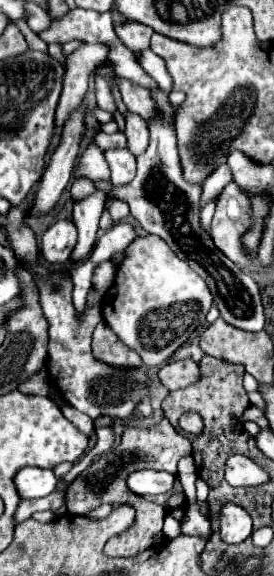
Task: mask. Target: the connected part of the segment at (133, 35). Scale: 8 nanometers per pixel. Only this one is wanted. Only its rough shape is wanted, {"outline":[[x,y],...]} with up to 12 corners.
{"outline":[[138,22],[115,25],[115,32],[132,51],[148,48],[154,30]]}

